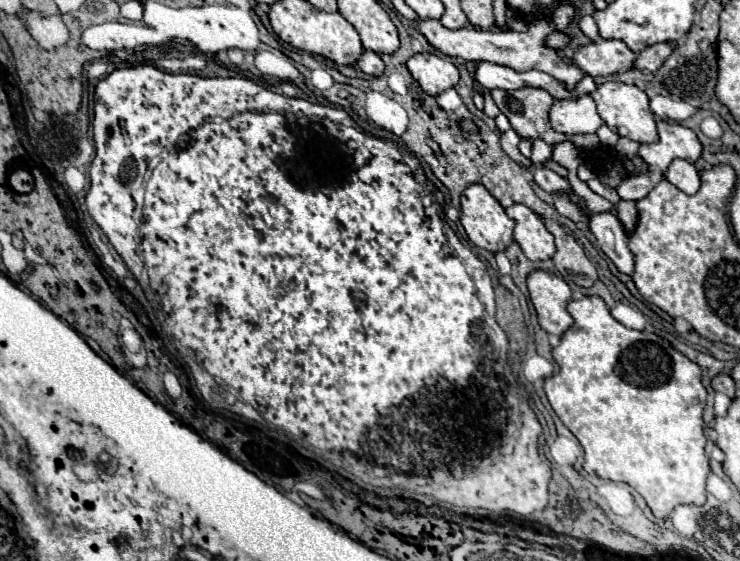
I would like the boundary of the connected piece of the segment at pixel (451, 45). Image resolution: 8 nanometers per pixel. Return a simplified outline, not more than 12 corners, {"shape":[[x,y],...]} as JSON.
{"shape":[[416,20],[446,56],[538,70],[574,90],[584,72],[544,46],[554,22],[528,32],[448,30]]}

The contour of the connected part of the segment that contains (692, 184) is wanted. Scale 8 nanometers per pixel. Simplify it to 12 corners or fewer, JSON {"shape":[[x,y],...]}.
{"shape":[[672,160],[666,180],[686,194],[700,188],[698,170],[688,160]]}

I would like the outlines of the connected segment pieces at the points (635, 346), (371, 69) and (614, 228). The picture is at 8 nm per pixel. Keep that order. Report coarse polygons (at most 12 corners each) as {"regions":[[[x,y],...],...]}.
{"regions":[[[572,300],[546,396],[590,476],[706,502],[696,362]],[[364,50],[356,66],[364,74],[380,76],[384,62],[376,52]],[[568,198],[588,218],[602,252],[620,272],[632,274],[632,254],[624,228],[612,212],[590,214],[584,200]]]}

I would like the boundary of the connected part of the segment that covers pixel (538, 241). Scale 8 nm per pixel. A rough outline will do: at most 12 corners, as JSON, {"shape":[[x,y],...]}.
{"shape":[[524,204],[506,214],[514,240],[530,260],[552,258],[554,236]]}

